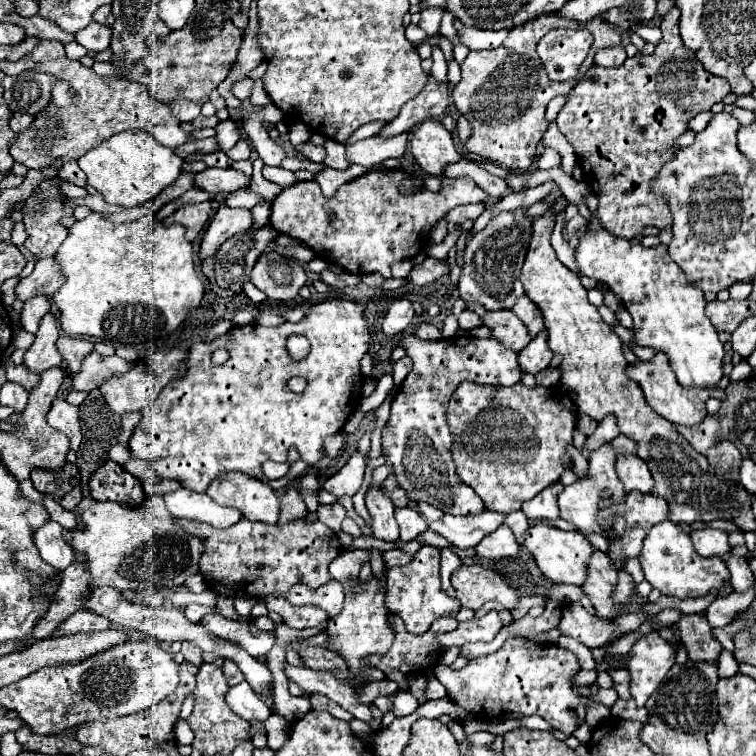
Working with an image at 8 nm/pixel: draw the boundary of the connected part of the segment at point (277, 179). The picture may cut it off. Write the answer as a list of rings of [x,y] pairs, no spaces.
[[[264,165],[262,175],[267,180],[280,185],[282,188],[287,188],[297,181],[294,172],[268,165]]]

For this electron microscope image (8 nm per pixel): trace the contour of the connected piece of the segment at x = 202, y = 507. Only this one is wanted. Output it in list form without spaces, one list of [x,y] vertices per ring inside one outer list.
[[[180,487],[178,491],[172,491],[172,493],[164,493],[162,499],[166,503],[166,509],[174,517],[204,521],[204,523],[210,523],[218,529],[230,527],[230,525],[238,523],[238,519],[240,519],[238,511],[218,507],[218,503],[214,503],[204,493],[196,493],[196,491],[184,489],[184,487]]]

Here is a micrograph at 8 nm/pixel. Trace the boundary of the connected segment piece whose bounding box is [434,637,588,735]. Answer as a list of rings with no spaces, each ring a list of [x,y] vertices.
[[[512,637],[506,639],[496,653],[476,657],[460,671],[450,669],[448,665],[438,665],[434,675],[446,687],[448,697],[468,711],[472,719],[492,721],[508,713],[540,715],[554,729],[572,735],[578,729],[576,705],[588,703],[586,699],[576,697],[572,691],[572,677],[578,671],[580,663],[572,651],[552,643]]]

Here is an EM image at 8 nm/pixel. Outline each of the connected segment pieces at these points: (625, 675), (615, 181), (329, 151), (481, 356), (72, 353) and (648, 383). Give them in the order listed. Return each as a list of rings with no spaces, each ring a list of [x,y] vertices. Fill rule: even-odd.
[[[626,669],[618,671],[608,671],[608,675],[614,681],[614,689],[620,699],[630,699],[630,673]]]
[[[672,7],[660,21],[662,41],[656,45],[652,55],[636,55],[626,59],[616,69],[606,69],[600,65],[590,67],[586,75],[578,81],[574,91],[568,93],[568,101],[558,113],[558,129],[566,135],[570,145],[576,151],[578,163],[582,165],[582,179],[590,187],[590,191],[598,197],[598,217],[602,225],[624,239],[638,237],[646,227],[666,229],[670,227],[670,209],[666,207],[662,197],[656,197],[650,191],[650,183],[654,175],[662,169],[666,161],[676,155],[672,149],[674,141],[686,131],[686,125],[692,117],[702,111],[708,111],[714,103],[730,93],[730,85],[726,79],[718,79],[710,75],[702,63],[698,63],[696,55],[682,43],[678,33],[678,17],[680,11]]]
[[[328,139],[324,143],[324,149],[326,149],[326,159],[324,159],[324,165],[326,167],[332,167],[332,169],[348,169],[350,165],[346,163],[346,147],[342,143],[334,143],[334,139]]]
[[[406,331],[400,335],[400,343],[406,345],[414,367],[396,391],[390,421],[382,431],[382,453],[386,455],[386,465],[392,467],[398,487],[408,493],[408,499],[424,499],[432,507],[450,515],[476,515],[484,509],[484,503],[474,489],[458,479],[454,471],[450,457],[452,435],[446,427],[446,407],[458,385],[464,381],[502,387],[518,383],[522,377],[516,361],[518,353],[506,351],[502,343],[494,343],[492,339],[476,339],[470,335],[422,341],[412,331]]]
[[[60,337],[56,345],[58,345],[60,355],[68,361],[68,369],[70,369],[72,375],[76,375],[80,371],[84,357],[90,355],[92,349],[94,349],[92,341],[86,341],[86,339],[80,339],[80,337]]]
[[[656,353],[648,361],[636,359],[632,365],[626,367],[626,375],[630,379],[634,379],[642,387],[642,391],[644,391],[646,401],[650,403],[650,407],[658,415],[662,415],[664,419],[668,419],[670,423],[674,423],[674,425],[698,425],[706,417],[706,399],[710,397],[710,393],[702,391],[702,389],[684,389],[674,379],[674,373],[670,371],[670,361],[666,359],[666,355]]]

